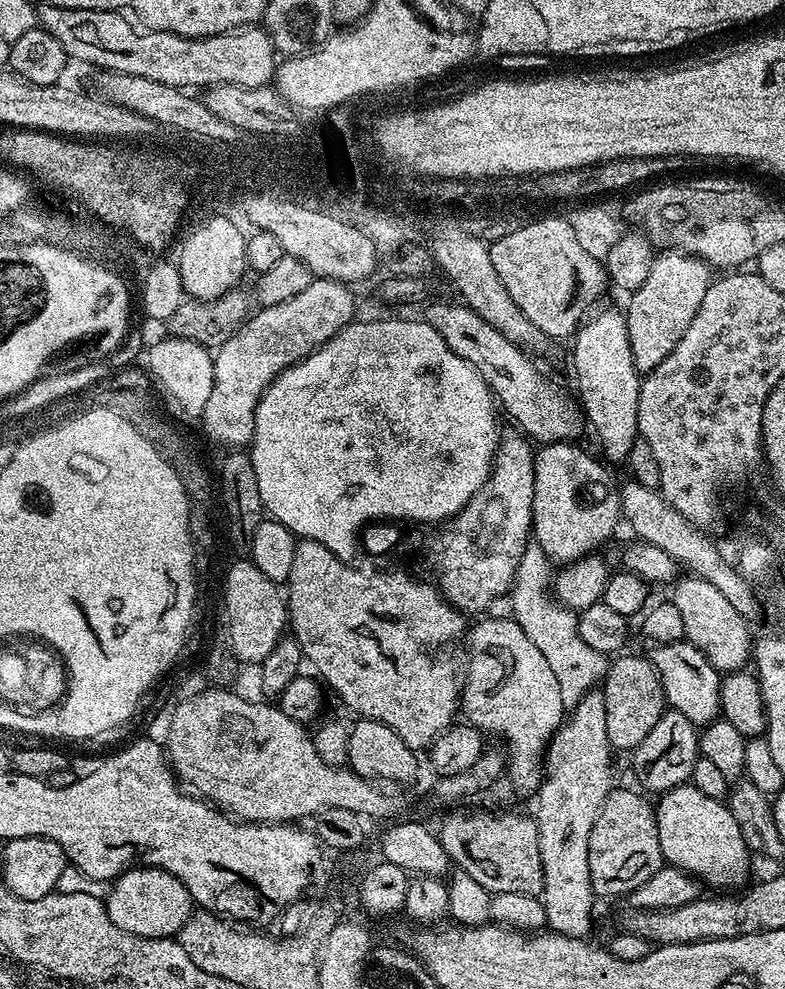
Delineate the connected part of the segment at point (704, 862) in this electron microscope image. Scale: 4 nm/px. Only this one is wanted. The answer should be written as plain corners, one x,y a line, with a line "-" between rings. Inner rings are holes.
691,782
663,793
659,800
660,805
657,803
654,808
658,826
658,846
662,846
662,854
671,867
680,868
706,884
708,880
709,886
716,888
712,890
740,890
749,883
750,850
742,838
742,830
738,830
738,822
734,822
734,814
724,800
706,798
706,794
702,794
702,790
698,790

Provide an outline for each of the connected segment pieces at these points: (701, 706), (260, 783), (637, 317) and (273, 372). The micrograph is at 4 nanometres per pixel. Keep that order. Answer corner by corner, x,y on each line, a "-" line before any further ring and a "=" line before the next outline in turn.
658,644
651,649
652,669
660,678
667,707
678,714
686,714
697,726
707,726
720,716
721,673
692,644
=
220,688
214,689
213,692
200,692
189,700
181,699
175,723
166,730
166,736
166,755
177,781
219,808
221,812
227,812
229,816
241,822
300,822
303,816
312,818
325,808
334,807
357,812
364,818
373,816
376,820
392,822
403,817
403,812
408,808
408,796
401,785
390,780
362,777
347,766
327,765
318,756
309,729
287,716
275,703
255,704
236,692
223,692
=
664,250
655,257
646,282
627,297
624,321
628,327
630,354
637,372
653,372
672,353
674,346
678,346
682,334
686,334
686,326
690,326
698,306
702,306
702,298
706,298
710,283
708,272
709,265
700,257
687,256
684,252
=
313,278
302,294
294,294
294,298
278,302
278,306
253,311
244,325
215,349
214,390
210,390
202,417
202,425
210,439
228,444
224,446
232,450
251,445
256,407
273,378
292,364
305,360
334,333
353,323
356,300
348,288
351,287
343,280

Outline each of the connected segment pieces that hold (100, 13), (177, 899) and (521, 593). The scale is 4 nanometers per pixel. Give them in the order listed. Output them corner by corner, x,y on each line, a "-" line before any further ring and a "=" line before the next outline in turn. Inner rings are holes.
44,2
36,8
39,27
45,28
62,46
69,61
81,60
99,70
134,74
181,90
207,90
213,84
233,84
247,88
265,87
273,79
278,53
263,27
249,26
220,36
192,40
173,32
141,30
129,17
106,10
52,8
=
137,866
117,876
106,897
110,922
135,936
163,940
175,937
194,911
186,886
174,874
161,868
=
530,542
522,554
522,562
518,562
516,580
512,584
510,601
516,624
542,650
546,662
550,662
550,670
554,670
554,678
558,678
558,690
562,694
565,709
571,710
603,681
608,671
609,661
605,653
590,650
586,642
582,642
582,634
578,632
579,619
577,613
554,599
550,591
550,572
546,557
540,548

